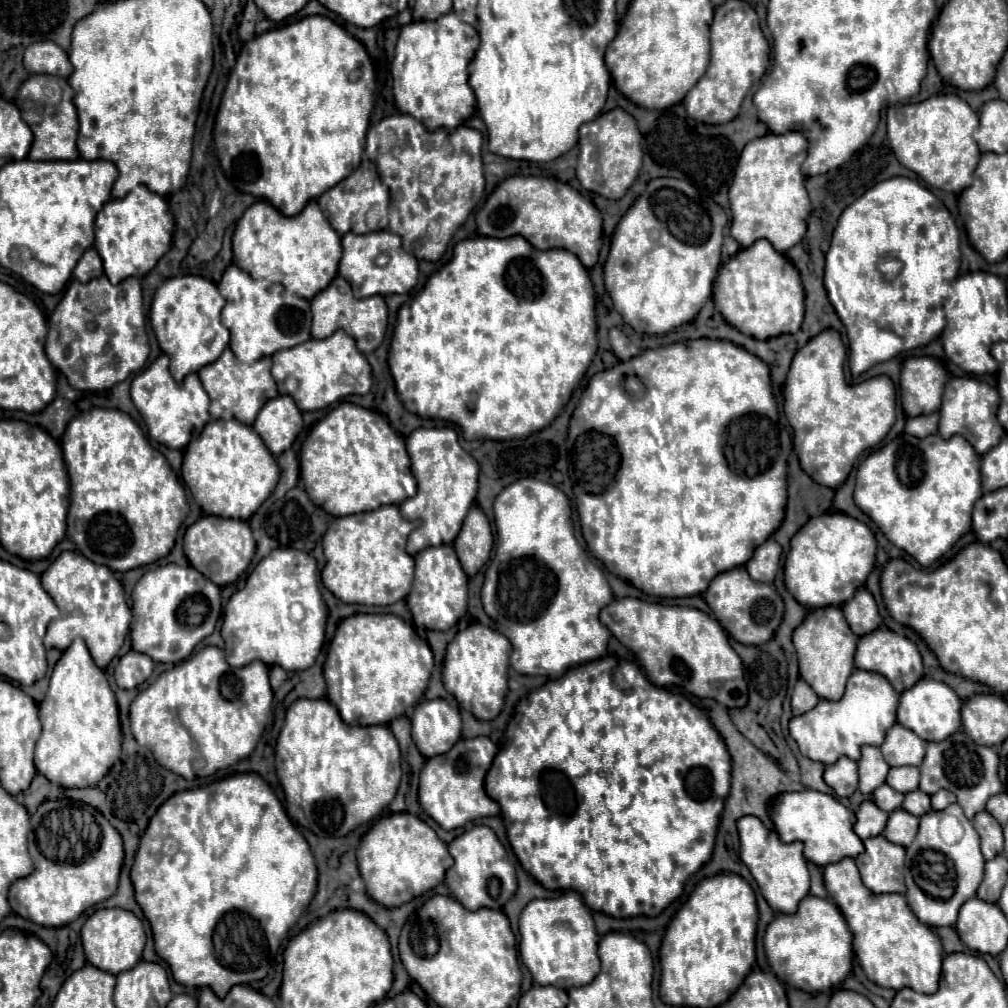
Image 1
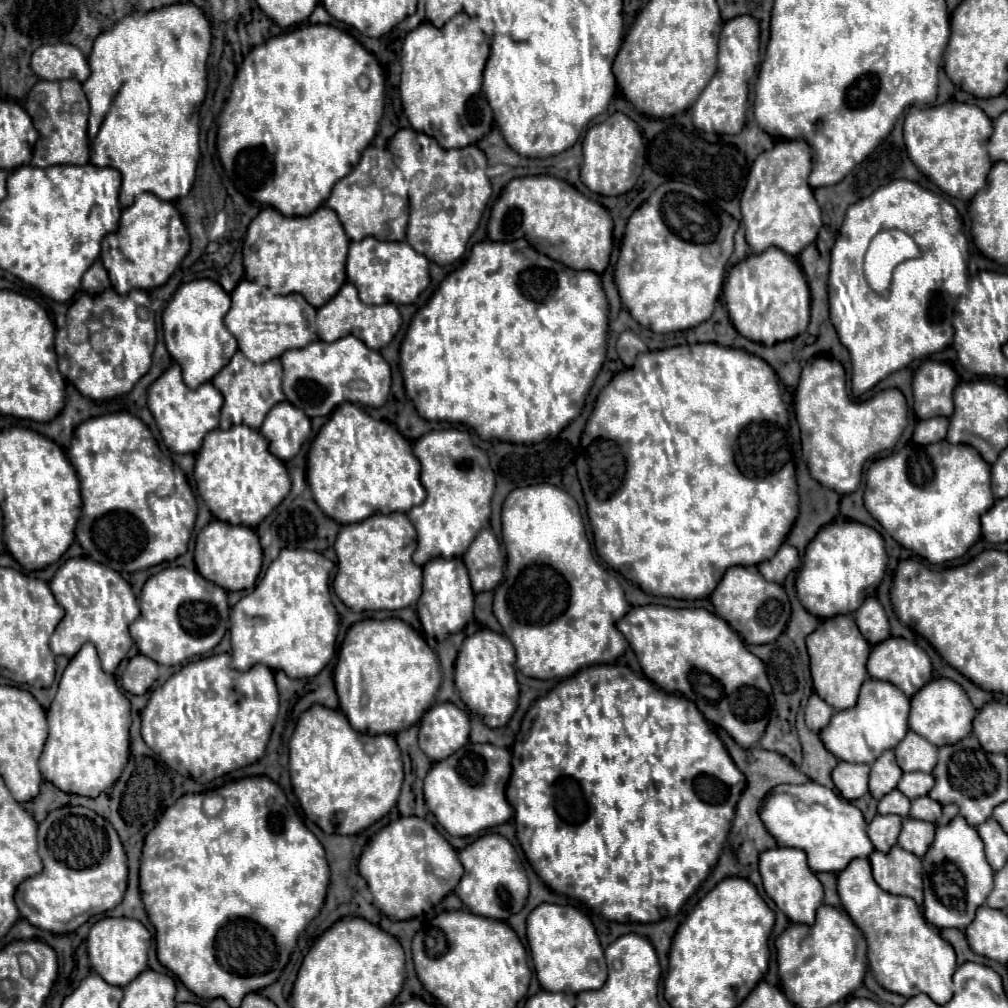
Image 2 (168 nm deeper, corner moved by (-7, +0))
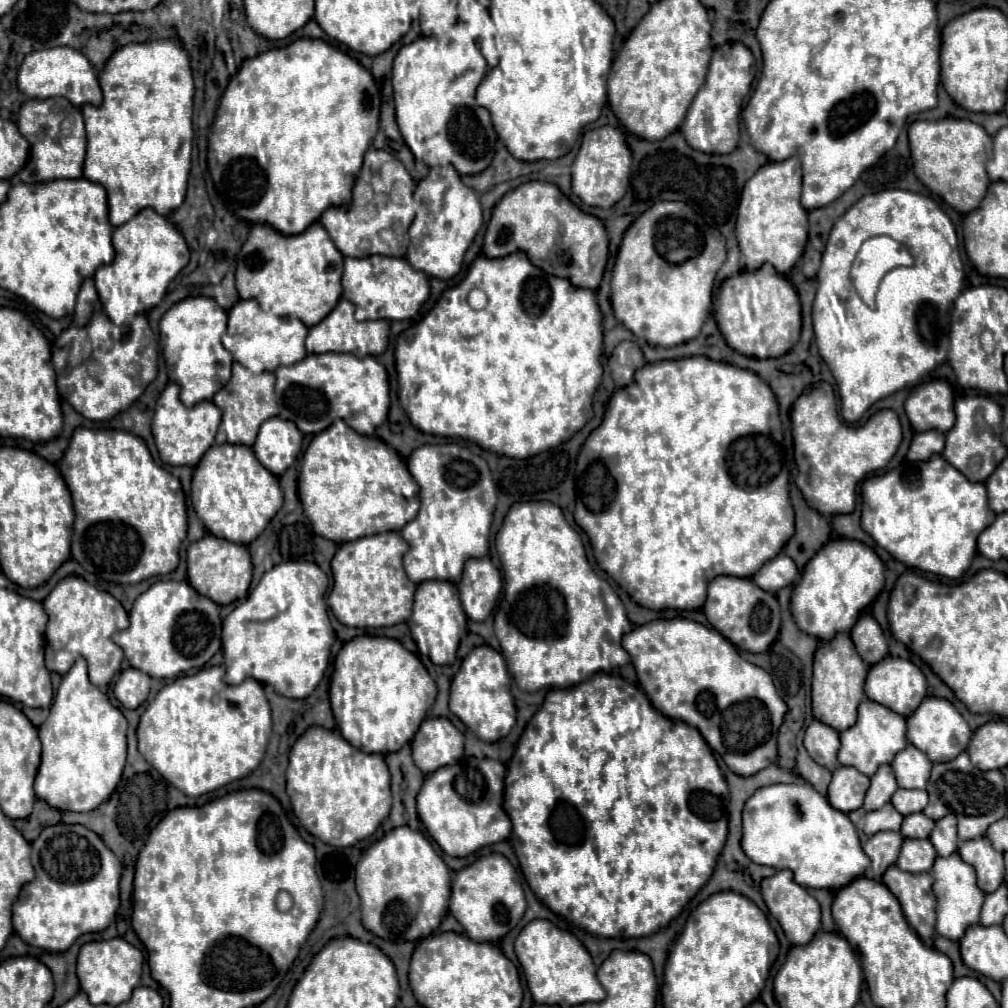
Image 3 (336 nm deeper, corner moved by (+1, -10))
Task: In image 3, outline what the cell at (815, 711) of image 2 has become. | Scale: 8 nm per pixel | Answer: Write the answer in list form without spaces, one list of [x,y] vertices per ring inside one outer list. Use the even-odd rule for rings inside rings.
[[[814,720],[808,730],[806,730],[806,736],[804,736],[804,746],[808,750],[808,754],[824,768],[832,770],[834,764],[838,764],[838,750],[840,750],[840,734]]]

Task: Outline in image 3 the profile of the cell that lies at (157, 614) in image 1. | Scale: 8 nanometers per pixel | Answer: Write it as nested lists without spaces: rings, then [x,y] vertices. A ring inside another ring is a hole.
[[[160,580],[140,594],[130,610],[130,626],[114,634],[132,668],[152,678],[176,678],[202,668],[220,650],[220,606],[200,596],[188,582]]]

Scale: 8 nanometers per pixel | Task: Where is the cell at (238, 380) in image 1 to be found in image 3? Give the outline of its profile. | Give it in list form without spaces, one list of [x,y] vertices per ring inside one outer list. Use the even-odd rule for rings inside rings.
[[[234,364],[232,380],[224,386],[212,400],[222,410],[222,420],[215,438],[216,444],[244,444],[252,446],[258,434],[258,428],[264,420],[278,414],[275,395],[275,376],[272,372],[251,373],[242,364]]]

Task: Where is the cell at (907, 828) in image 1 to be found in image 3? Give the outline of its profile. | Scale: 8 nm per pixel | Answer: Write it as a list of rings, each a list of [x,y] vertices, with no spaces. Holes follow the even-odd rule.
[[[906,838],[902,844],[902,854],[896,862],[896,866],[910,874],[922,874],[930,872],[936,860],[936,850],[930,840],[920,838]]]

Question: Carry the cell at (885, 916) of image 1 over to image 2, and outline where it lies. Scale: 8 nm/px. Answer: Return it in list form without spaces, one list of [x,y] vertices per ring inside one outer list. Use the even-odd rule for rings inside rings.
[[[866,858],[852,860],[846,870],[838,874],[838,894],[848,916],[862,928],[868,942],[868,962],[876,982],[906,998],[928,994],[936,1004],[946,1004],[952,992],[952,974],[956,968],[954,948],[940,936],[922,916],[920,906],[908,896],[892,896],[874,884],[870,862]]]

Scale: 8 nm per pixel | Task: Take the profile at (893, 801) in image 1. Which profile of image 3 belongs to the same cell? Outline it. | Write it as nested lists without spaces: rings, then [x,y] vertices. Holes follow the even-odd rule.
[[[886,804],[882,810],[874,810],[866,814],[864,834],[874,836],[876,832],[882,832],[882,830],[900,830],[902,820],[904,816],[898,814],[898,810],[894,810],[892,804]]]

